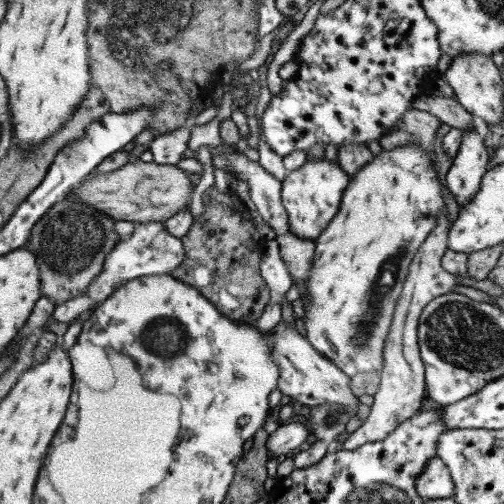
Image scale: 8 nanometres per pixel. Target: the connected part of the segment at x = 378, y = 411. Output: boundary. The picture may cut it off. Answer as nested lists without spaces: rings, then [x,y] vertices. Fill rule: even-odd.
[[[442,210],[440,215],[436,218],[436,225],[431,229],[427,238],[422,242],[422,245],[417,249],[413,255],[405,280],[402,284],[401,294],[396,300],[393,314],[391,315],[391,324],[388,328],[386,337],[384,338],[382,350],[382,368],[379,370],[379,384],[378,389],[372,394],[373,402],[370,406],[370,411],[363,421],[363,423],[354,431],[348,434],[348,437],[343,442],[343,449],[353,450],[361,447],[362,444],[372,443],[373,441],[382,441],[385,436],[389,435],[398,424],[404,423],[410,416],[413,416],[421,410],[421,401],[426,398],[426,388],[424,383],[424,366],[419,358],[418,340],[416,337],[416,326],[418,323],[418,316],[421,314],[422,308],[431,302],[435,297],[442,296],[449,293],[451,289],[457,285],[457,276],[448,273],[441,265],[440,260],[443,253],[447,249],[447,235],[451,225],[447,223],[445,217],[446,210]]]

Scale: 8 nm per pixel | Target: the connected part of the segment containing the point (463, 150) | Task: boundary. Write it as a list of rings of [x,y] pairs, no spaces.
[[[475,128],[463,130],[458,152],[444,177],[444,185],[459,207],[475,196],[488,166],[486,149]]]

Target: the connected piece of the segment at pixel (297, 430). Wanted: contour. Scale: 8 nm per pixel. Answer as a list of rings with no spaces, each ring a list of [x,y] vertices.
[[[298,422],[279,424],[271,434],[265,436],[263,446],[270,458],[282,459],[286,452],[306,441],[308,432]]]

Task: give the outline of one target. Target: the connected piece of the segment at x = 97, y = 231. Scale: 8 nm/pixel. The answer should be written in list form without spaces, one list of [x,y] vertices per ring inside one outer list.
[[[70,194],[49,207],[49,210],[40,216],[31,228],[30,237],[25,248],[35,255],[35,262],[39,268],[40,290],[43,297],[53,301],[55,305],[61,304],[71,298],[82,297],[87,290],[87,285],[91,279],[102,269],[105,255],[114,247],[119,240],[115,231],[111,229],[112,224],[117,221],[109,216],[105,216],[94,208],[74,200]]]

